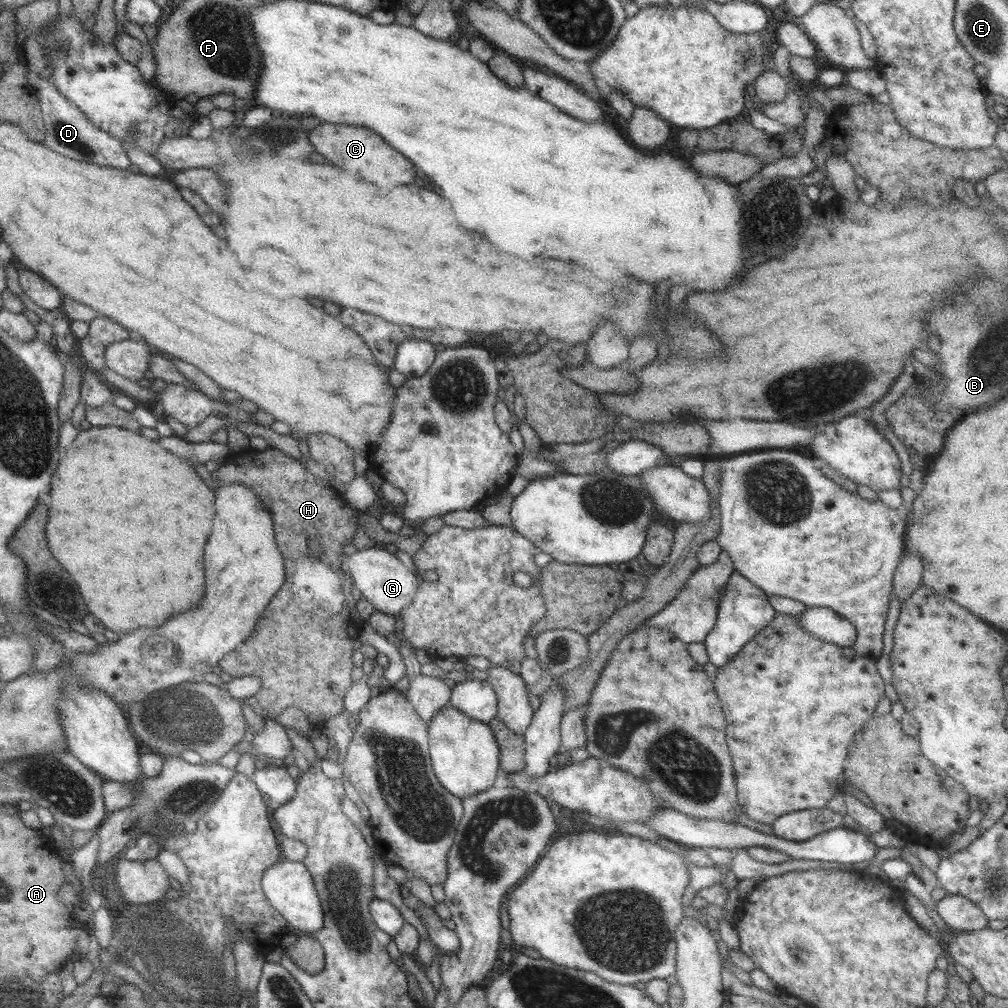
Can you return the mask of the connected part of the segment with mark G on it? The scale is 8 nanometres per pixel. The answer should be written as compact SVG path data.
M369 547L347 555L346 576L352 578L352 584L361 596L371 604L374 610L383 614L399 614L413 600L418 589L417 578L394 555L392 548Z

